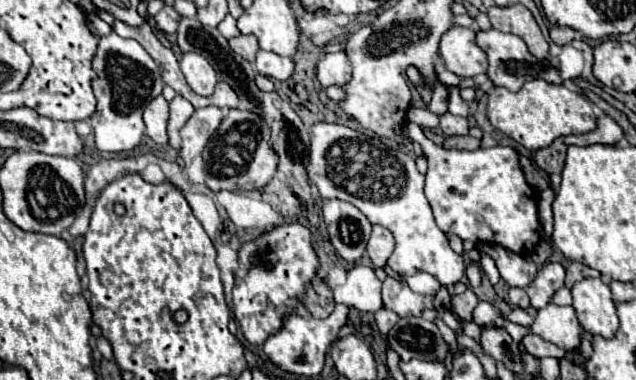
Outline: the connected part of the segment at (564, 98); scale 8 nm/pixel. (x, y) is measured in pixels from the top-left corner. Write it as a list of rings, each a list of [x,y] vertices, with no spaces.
[[[532,80],[518,92],[506,88],[492,88],[488,94],[488,118],[494,128],[514,138],[524,148],[536,152],[548,146],[552,140],[568,134],[586,134],[596,128],[596,116],[592,104],[578,92],[568,90],[564,84],[548,84],[544,80]]]

